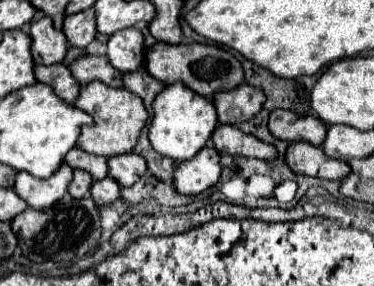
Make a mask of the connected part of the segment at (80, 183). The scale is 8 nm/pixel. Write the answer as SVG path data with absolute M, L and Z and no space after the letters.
M75 169L75 175L73 175L71 187L69 187L69 195L73 195L75 199L89 195L89 189L91 189L91 183L93 183L93 181L95 181L95 179L93 179L87 171Z

